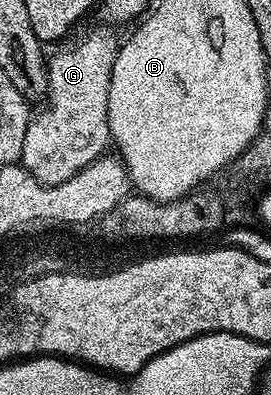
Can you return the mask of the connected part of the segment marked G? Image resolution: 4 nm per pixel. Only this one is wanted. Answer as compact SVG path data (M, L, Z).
M88 31L81 39L67 43L56 49L61 51L53 55L51 52L48 59L45 107L29 118L20 154L20 163L25 169L48 187L74 177L74 173L101 158L107 152L104 150L110 147L108 90L118 39L108 31Z

